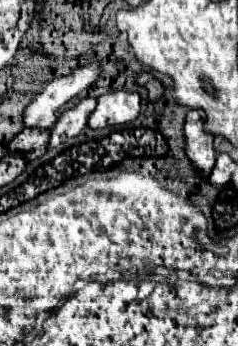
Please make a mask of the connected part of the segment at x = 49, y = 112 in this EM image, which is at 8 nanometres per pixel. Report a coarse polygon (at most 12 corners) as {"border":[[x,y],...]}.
{"border":[[100,64],[56,78],[26,106],[26,128],[50,130],[66,102],[88,90]]}

